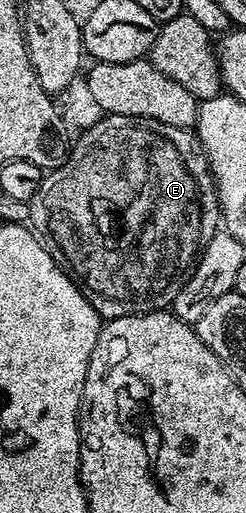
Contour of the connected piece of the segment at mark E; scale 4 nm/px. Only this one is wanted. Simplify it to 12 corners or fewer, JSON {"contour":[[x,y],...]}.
{"contour":[[102,114],[27,203],[108,321],[221,223],[188,127]]}

